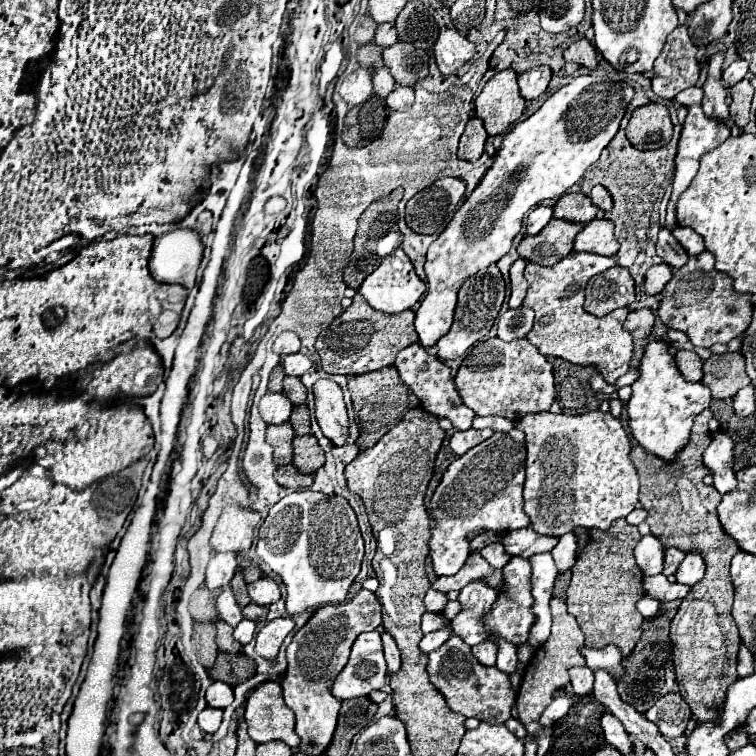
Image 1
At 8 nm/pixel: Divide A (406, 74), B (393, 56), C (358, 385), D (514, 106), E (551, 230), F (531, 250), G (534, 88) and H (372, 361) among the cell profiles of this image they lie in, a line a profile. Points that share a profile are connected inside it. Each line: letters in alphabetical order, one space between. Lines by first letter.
A B
C
D
E F
G
H

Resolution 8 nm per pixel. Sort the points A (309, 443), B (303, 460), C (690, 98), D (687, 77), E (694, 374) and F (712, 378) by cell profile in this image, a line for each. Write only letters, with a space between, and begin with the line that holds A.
A B
C
D
E
F

